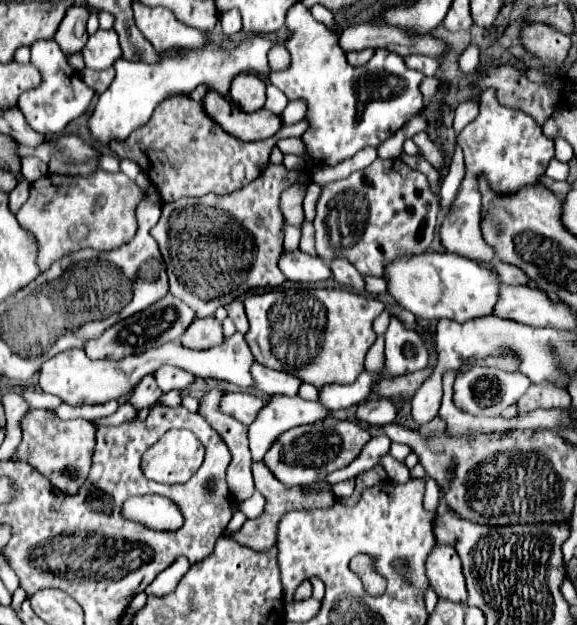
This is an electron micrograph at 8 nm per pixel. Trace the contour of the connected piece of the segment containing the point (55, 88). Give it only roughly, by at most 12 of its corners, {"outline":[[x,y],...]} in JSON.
{"outline":[[55,40],[31,46],[43,84],[19,96],[39,134],[61,132],[95,90]]}

